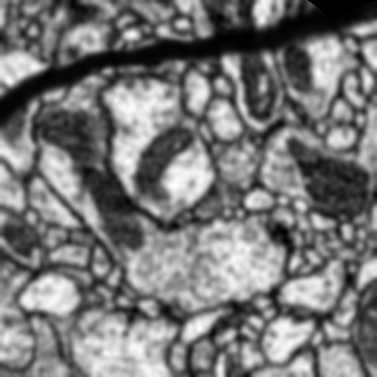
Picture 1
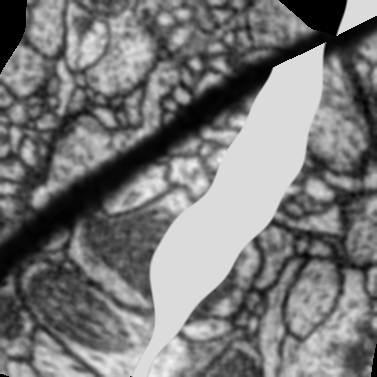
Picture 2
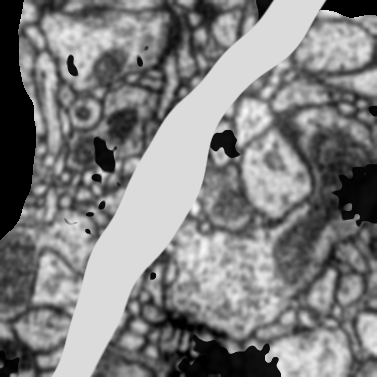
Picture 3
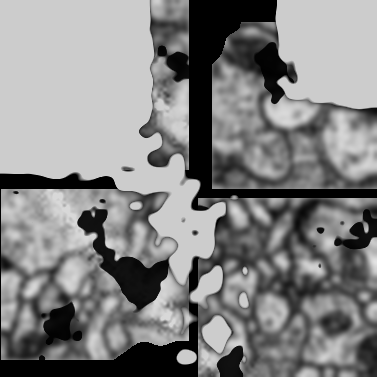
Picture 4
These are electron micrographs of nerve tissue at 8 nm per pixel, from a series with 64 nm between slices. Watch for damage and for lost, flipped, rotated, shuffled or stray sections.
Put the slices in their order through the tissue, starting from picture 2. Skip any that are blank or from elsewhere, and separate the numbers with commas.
2, 3, 4, 1

